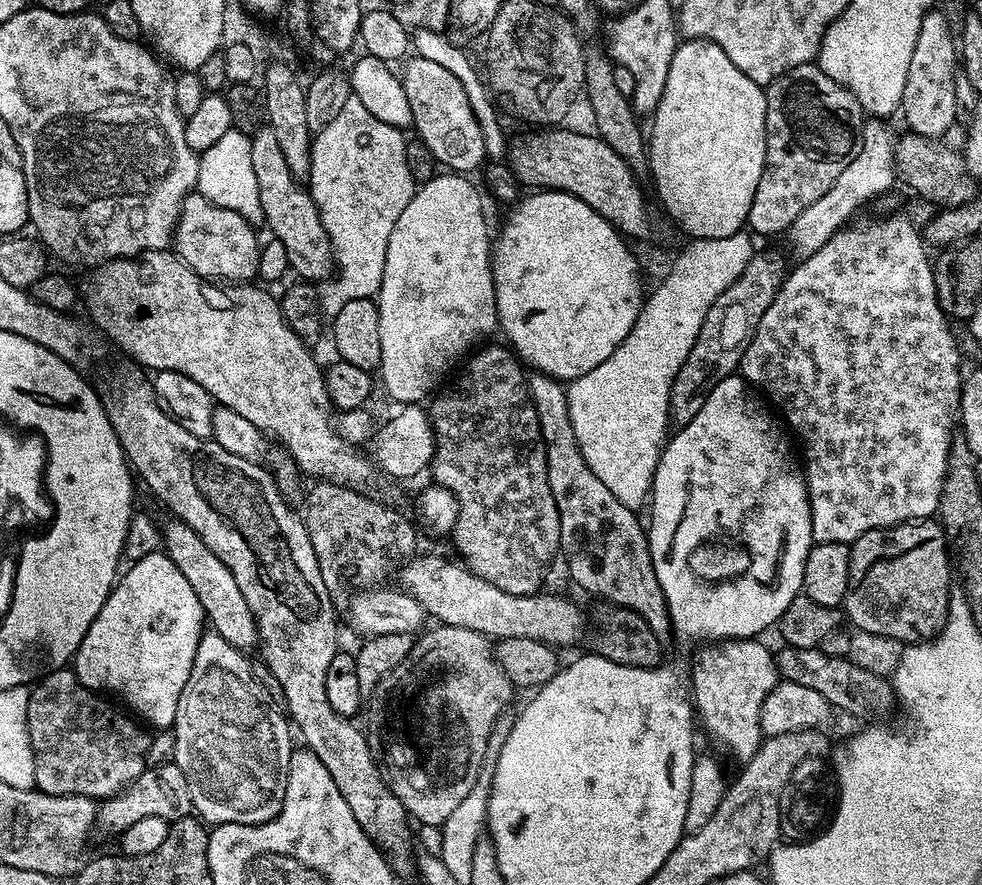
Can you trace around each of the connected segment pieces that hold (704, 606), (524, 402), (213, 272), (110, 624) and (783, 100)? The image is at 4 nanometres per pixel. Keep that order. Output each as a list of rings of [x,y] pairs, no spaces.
[[[733,374],[722,378],[722,382],[718,382],[718,386],[714,386],[714,390],[710,390],[710,394],[706,398],[706,402],[702,406],[702,410],[698,410],[698,414],[694,414],[694,418],[690,418],[688,424],[683,425],[679,429],[680,432],[671,437],[665,443],[664,450],[660,454],[660,461],[656,467],[656,473],[652,479],[652,490],[650,493],[650,508],[652,504],[652,525],[649,523],[647,525],[646,531],[648,533],[648,545],[650,546],[650,558],[654,562],[654,574],[658,576],[658,586],[662,586],[662,594],[666,598],[668,603],[668,614],[672,617],[672,632],[675,635],[680,635],[684,640],[700,640],[696,642],[719,642],[721,640],[750,640],[759,637],[761,634],[759,632],[764,632],[768,627],[779,625],[782,614],[786,610],[786,606],[790,606],[790,602],[794,602],[794,598],[801,595],[802,589],[804,587],[804,571],[806,570],[806,558],[810,554],[810,550],[813,546],[812,539],[812,523],[810,522],[810,502],[808,501],[808,484],[804,481],[804,470],[803,467],[791,456],[792,448],[788,445],[788,440],[784,437],[785,429],[782,427],[781,421],[768,413],[769,405],[765,403],[763,399],[753,389],[750,387],[747,380],[739,374]]]
[[[489,343],[487,346],[473,351],[463,361],[459,371],[451,377],[451,380],[453,379],[452,384],[445,383],[431,397],[430,419],[432,421],[432,433],[436,439],[436,449],[432,455],[430,476],[435,483],[442,485],[446,490],[450,490],[450,494],[454,494],[454,498],[458,498],[458,522],[452,527],[450,540],[456,543],[456,548],[460,551],[461,556],[459,556],[459,559],[464,567],[470,569],[474,574],[478,574],[478,578],[486,578],[486,582],[490,582],[490,586],[498,586],[498,590],[506,590],[506,594],[535,596],[543,589],[540,587],[544,584],[544,575],[547,574],[552,559],[555,556],[557,559],[560,552],[558,506],[554,506],[554,494],[550,494],[550,478],[546,470],[546,450],[538,426],[538,414],[534,410],[532,399],[528,393],[526,372],[523,372],[525,369],[522,367],[521,361],[514,355],[511,347],[503,346],[504,348],[499,348],[498,345],[491,344]]]
[[[192,191],[182,202],[180,216],[176,220],[174,233],[174,251],[190,270],[194,270],[205,280],[213,282],[252,282],[259,273],[261,245],[256,244],[257,229],[242,218],[242,214],[234,214],[234,210],[226,210],[222,206],[214,206],[198,191]]]
[[[163,551],[146,554],[146,558],[131,561],[127,567],[112,585],[112,593],[106,598],[102,610],[98,610],[98,618],[84,629],[82,642],[77,644],[74,653],[74,671],[82,686],[97,694],[113,692],[117,696],[115,699],[125,700],[145,725],[153,724],[153,729],[168,730],[176,717],[182,686],[186,686],[186,678],[190,678],[197,644],[206,631],[206,617],[202,602],[198,602],[198,594],[194,594],[190,582],[182,578],[182,570],[178,570]]]
[[[815,63],[800,64],[783,72],[778,79],[767,85],[764,93],[766,98],[766,162],[762,170],[762,178],[758,182],[758,190],[754,190],[754,202],[750,202],[750,214],[747,227],[757,237],[772,236],[775,232],[787,233],[788,228],[811,206],[850,166],[854,154],[858,154],[862,142],[862,130],[866,113],[860,107],[860,103],[850,94],[848,88],[844,88],[834,78],[826,75]]]

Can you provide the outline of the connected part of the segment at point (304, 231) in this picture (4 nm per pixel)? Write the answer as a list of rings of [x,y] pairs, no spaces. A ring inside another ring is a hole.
[[[282,162],[268,165],[257,163],[258,194],[262,198],[262,214],[266,228],[278,242],[282,242],[282,250],[286,250],[288,267],[304,282],[324,282],[333,275],[332,243],[326,234],[326,226],[322,226],[322,218],[318,214],[312,193],[301,181],[295,180],[290,170]]]

